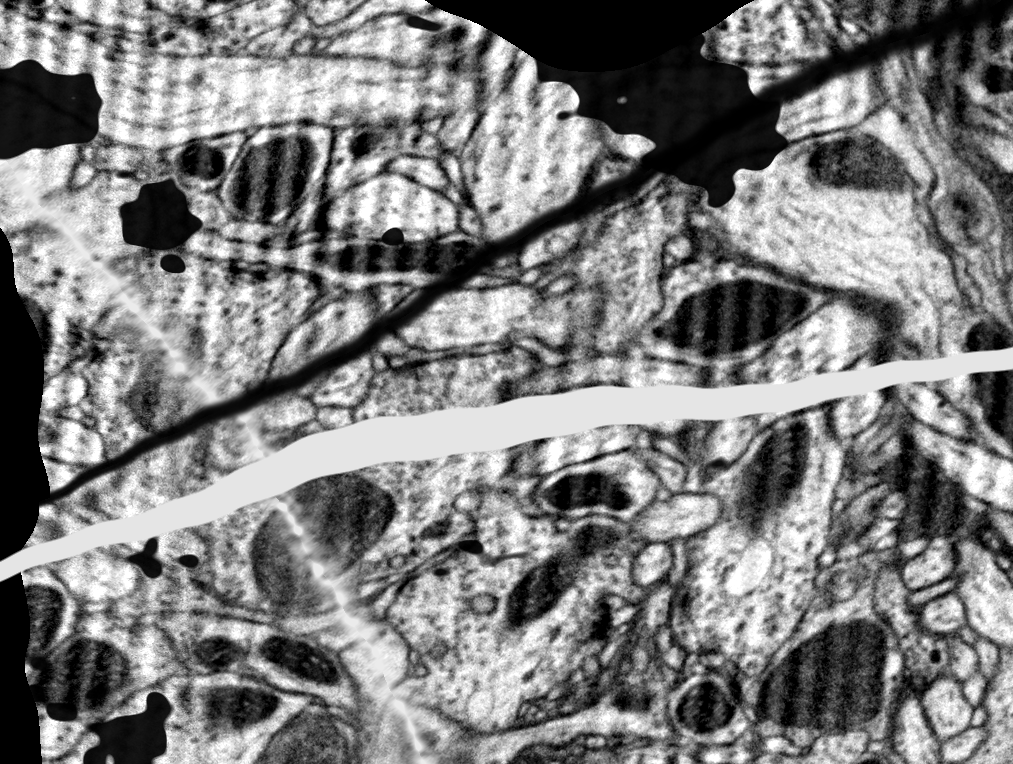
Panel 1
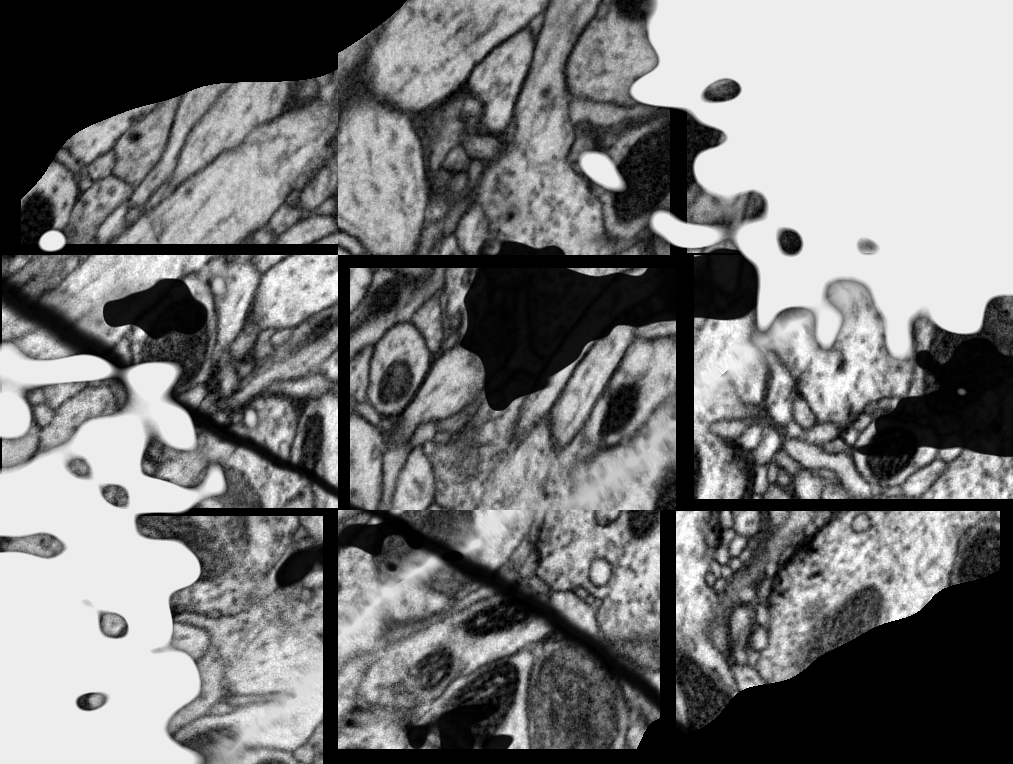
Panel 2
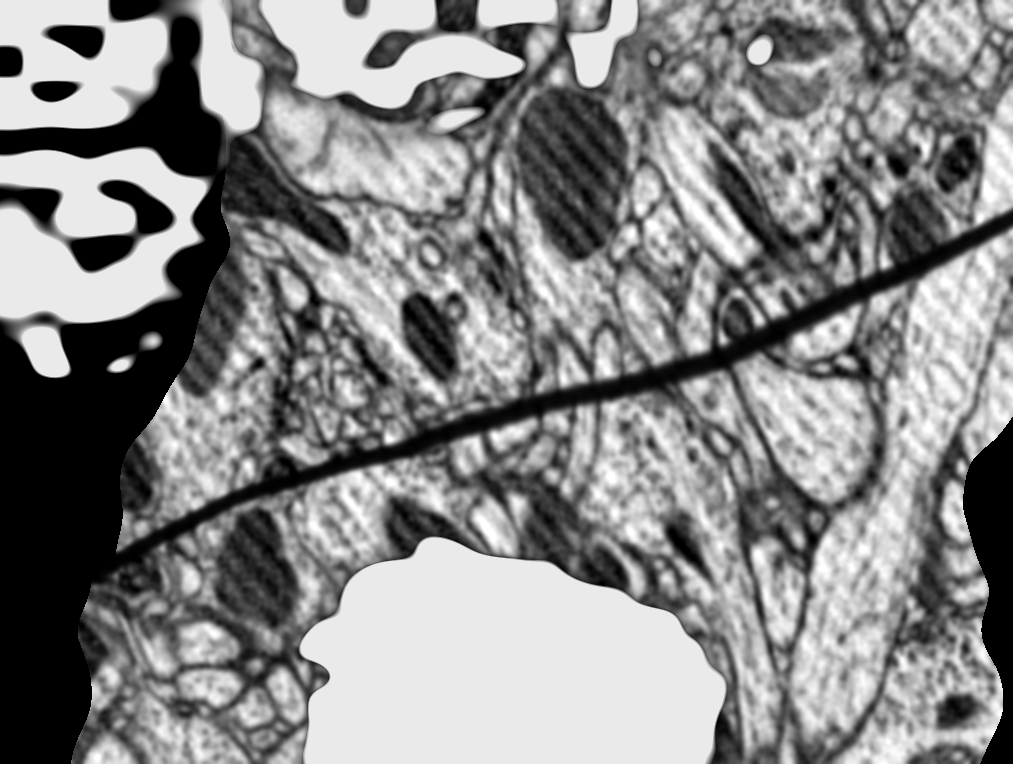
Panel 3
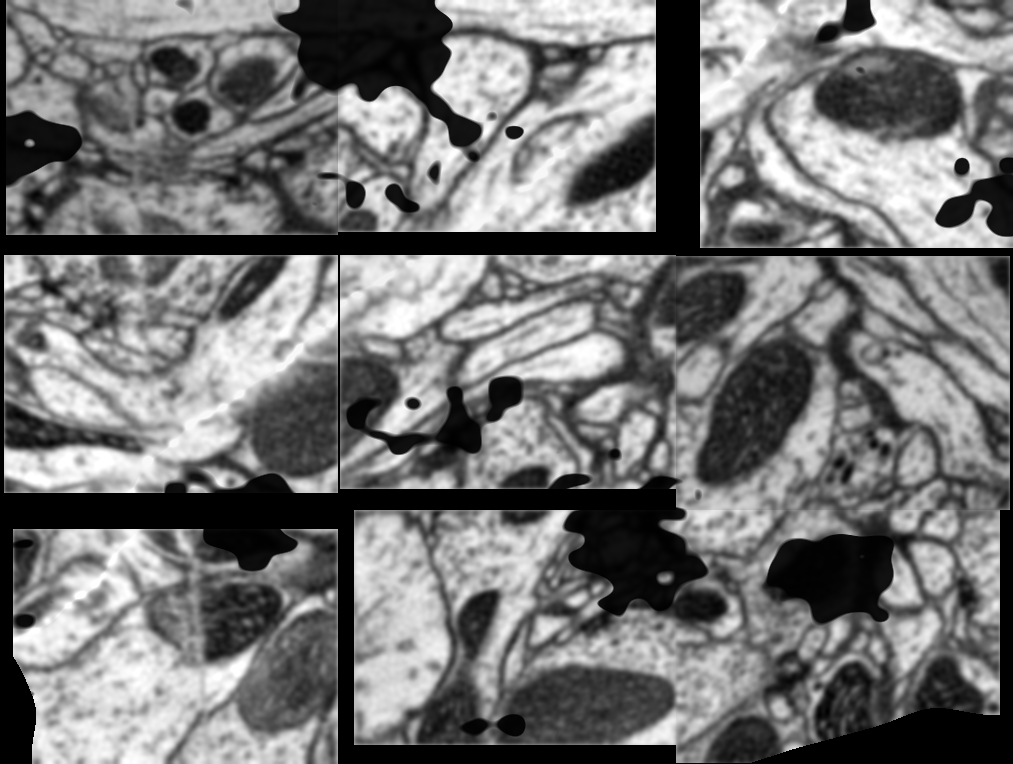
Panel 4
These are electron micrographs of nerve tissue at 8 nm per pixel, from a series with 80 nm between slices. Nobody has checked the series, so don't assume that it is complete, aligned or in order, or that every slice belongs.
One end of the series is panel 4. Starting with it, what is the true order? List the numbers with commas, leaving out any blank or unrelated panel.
4, 3, 2, 1

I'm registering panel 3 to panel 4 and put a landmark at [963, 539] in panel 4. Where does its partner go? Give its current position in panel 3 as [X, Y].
[238, 725]

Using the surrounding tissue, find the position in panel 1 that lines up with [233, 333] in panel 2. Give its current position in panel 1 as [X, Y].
[321, 202]

